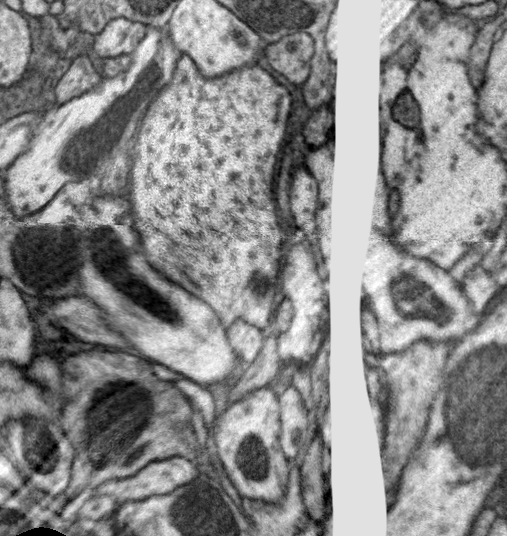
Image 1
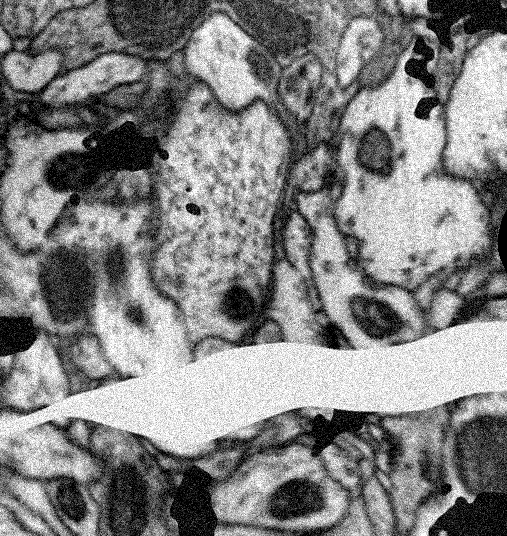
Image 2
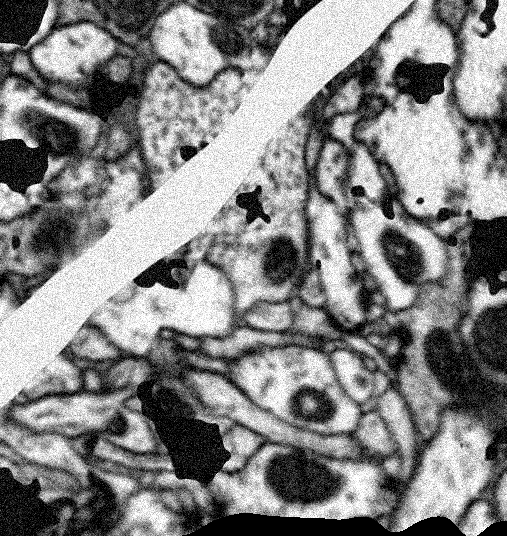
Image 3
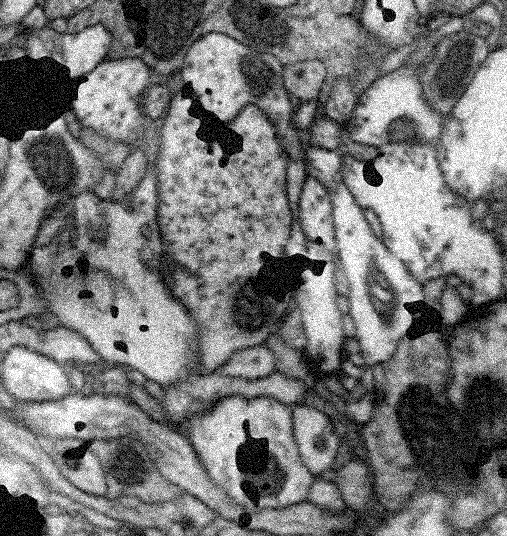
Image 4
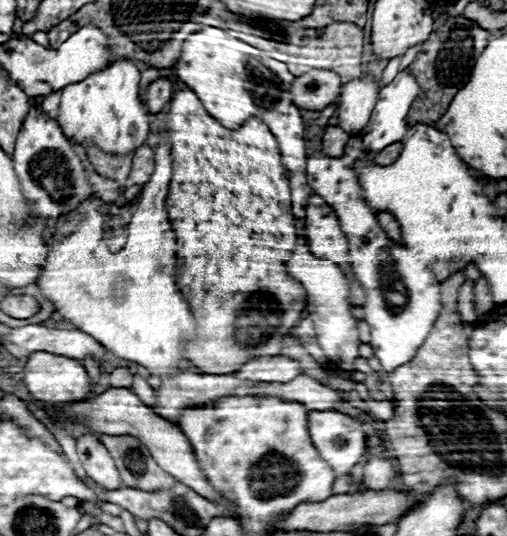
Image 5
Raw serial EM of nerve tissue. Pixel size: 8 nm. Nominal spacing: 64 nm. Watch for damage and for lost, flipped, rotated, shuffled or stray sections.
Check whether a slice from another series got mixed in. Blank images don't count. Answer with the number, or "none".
none

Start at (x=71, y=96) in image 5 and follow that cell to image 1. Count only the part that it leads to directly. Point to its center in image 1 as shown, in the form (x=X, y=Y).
(x=119, y=37)

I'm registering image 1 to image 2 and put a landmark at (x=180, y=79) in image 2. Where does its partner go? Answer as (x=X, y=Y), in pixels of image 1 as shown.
(x=164, y=56)

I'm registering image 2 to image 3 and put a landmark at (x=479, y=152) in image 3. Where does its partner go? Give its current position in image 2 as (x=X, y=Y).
(x=459, y=208)

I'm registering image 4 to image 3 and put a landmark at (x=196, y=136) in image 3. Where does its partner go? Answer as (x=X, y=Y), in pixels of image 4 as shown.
(x=216, y=173)

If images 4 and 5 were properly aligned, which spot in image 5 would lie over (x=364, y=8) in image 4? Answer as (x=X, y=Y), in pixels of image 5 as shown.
(x=375, y=11)

